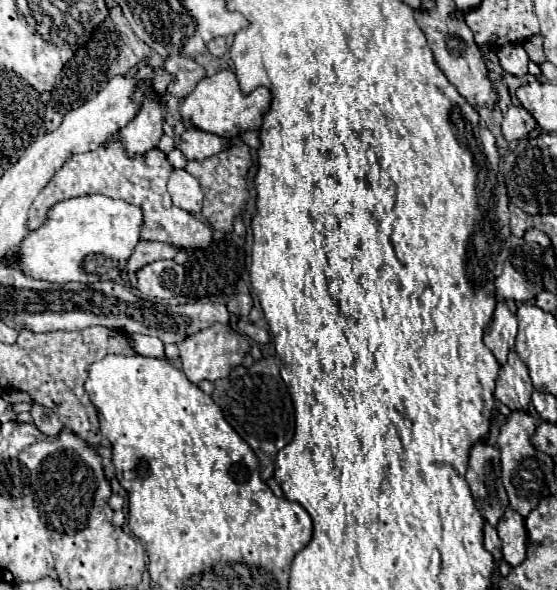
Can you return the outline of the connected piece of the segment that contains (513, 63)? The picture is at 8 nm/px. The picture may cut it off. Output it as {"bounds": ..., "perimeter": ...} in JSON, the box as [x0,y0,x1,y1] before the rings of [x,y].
{"bounds":[497,43,529,77],"perimeter":[[[507,43],[507,45],[503,45],[497,55],[499,55],[501,67],[505,71],[509,71],[511,75],[515,75],[515,77],[527,75],[529,55],[527,55],[527,51],[519,43]]]}

